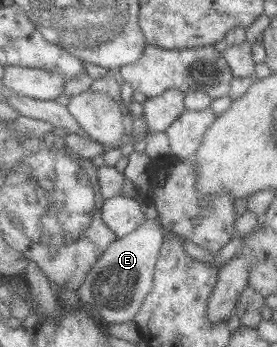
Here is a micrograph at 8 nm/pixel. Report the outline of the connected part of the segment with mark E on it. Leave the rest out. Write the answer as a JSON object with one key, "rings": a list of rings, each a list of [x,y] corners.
{"rings":[[[142,220],[124,238],[111,242],[93,263],[85,281],[76,289],[79,301],[97,319],[108,325],[132,320],[153,282],[153,271],[162,246],[161,225],[154,220]]]}

